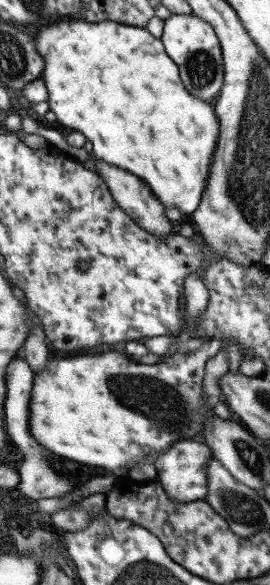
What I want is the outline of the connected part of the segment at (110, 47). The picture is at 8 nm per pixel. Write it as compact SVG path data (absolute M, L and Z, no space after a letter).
M66 18L54 20L40 27L30 30L33 36L37 52L44 60L45 66L41 78L44 80L48 92L48 105L52 113L56 115L57 121L62 125L70 127L73 131L78 131L84 135L88 141L94 145L92 157L100 159L112 166L120 167L124 171L143 179L150 189L157 195L158 201L165 208L178 208L182 215L191 215L200 207L200 201L205 187L210 167L212 167L212 158L218 145L219 123L214 111L214 103L202 101L188 91L182 83L179 76L178 64L168 57L164 44L160 38L154 37L146 28L134 27L128 24L116 23L115 21L104 20L98 23L88 23L86 20L79 18Z

